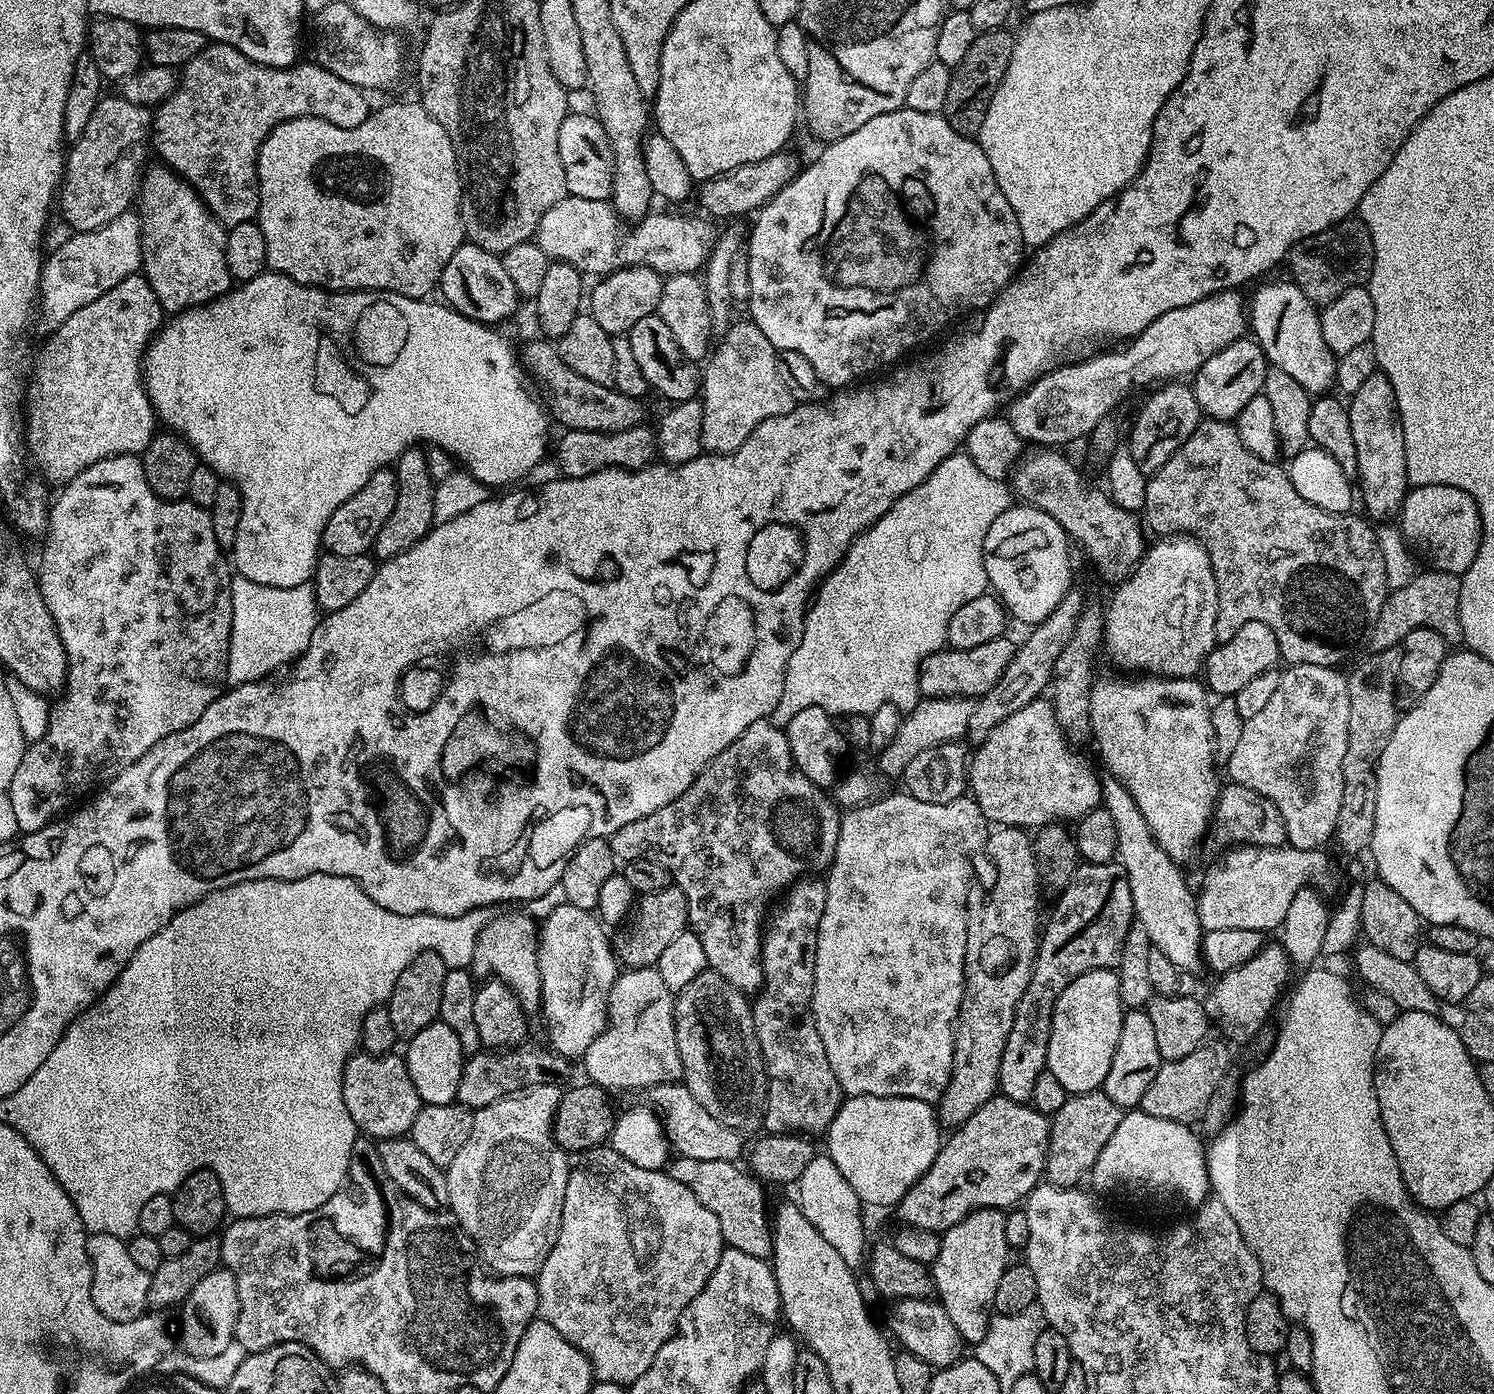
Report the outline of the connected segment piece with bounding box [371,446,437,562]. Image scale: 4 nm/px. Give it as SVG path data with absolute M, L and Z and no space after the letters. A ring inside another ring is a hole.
M420 446L406 448L396 459L394 471L398 482L398 499L394 502L394 510L390 510L390 518L386 518L382 530L378 530L378 538L372 543L371 551L377 561L383 562L410 550L434 527L437 481L432 480L432 468L423 451L425 449Z

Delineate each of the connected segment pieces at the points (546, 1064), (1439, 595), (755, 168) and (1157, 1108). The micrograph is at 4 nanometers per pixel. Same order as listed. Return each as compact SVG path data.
M525 1042L513 1048L499 1050L481 1050L467 1057L462 1066L462 1078L458 1078L455 1103L462 1105L463 1108L475 1110L490 1106L507 1096L515 1096L517 1092L524 1092L534 1086L571 1085L573 1061L555 1052L551 1046L532 1043Z
M1420 570L1408 584L1393 587L1384 599L1372 631L1366 637L1369 649L1372 652L1384 652L1388 648L1396 648L1404 643L1410 630L1419 628L1438 630L1438 634L1442 634L1449 645L1459 645L1464 635L1460 621L1460 582L1460 576L1449 572Z
M781 150L774 153L770 158L759 160L746 166L738 166L726 174L716 176L712 180L705 180L699 185L700 204L705 208L709 217L732 216L728 218L744 218L749 214L755 214L769 204L778 194L778 190L785 188L789 182L800 173L802 164L788 153L788 150Z
M1205 1042L1190 1054L1186 1054L1186 1058L1163 1061L1154 1082L1150 1082L1150 1090L1142 1094L1139 1111L1154 1118L1166 1118L1170 1122L1189 1126L1195 1125L1195 1120L1196 1123L1203 1121L1207 1107L1225 1083L1224 1075L1232 1064L1233 1049L1227 1043L1219 1043Z

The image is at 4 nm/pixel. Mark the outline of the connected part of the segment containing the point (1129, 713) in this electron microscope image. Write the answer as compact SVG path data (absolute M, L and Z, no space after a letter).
M1151 674L1141 675L1139 678L1132 678L1136 680L1100 680L1097 679L1095 683L1092 685L1092 693L1088 695L1088 723L1090 725L1090 732L1093 732L1096 735L1096 740L1100 743L1100 756L1102 759L1108 763L1107 771L1111 773L1111 775L1115 776L1116 779L1120 780L1129 790L1132 797L1136 799L1136 805L1138 806L1138 810L1142 810L1142 814L1146 818L1146 822L1150 826L1150 830L1152 831L1152 837L1160 843L1164 849L1166 850L1166 854L1171 856L1173 860L1177 862L1183 862L1184 859L1187 858L1188 855L1191 854L1192 851L1196 848L1196 843L1199 842L1200 839L1204 836L1204 831L1207 830L1208 824L1210 828L1210 821L1214 816L1214 809L1216 807L1216 798L1220 795L1221 785L1219 783L1216 784L1216 766L1218 766L1218 759L1216 754L1216 736L1214 732L1213 723L1211 721L1211 707L1209 697L1206 695L1206 688L1203 683L1199 679L1196 678L1185 678L1183 676L1153 676Z

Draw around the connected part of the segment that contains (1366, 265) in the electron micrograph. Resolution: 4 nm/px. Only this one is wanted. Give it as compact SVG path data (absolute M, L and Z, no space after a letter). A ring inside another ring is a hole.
M1349 218L1310 238L1299 240L1288 251L1287 264L1292 271L1292 283L1299 286L1312 304L1323 306L1334 302L1338 294L1346 294L1346 290L1367 285L1374 266L1374 242L1370 230L1359 218Z

